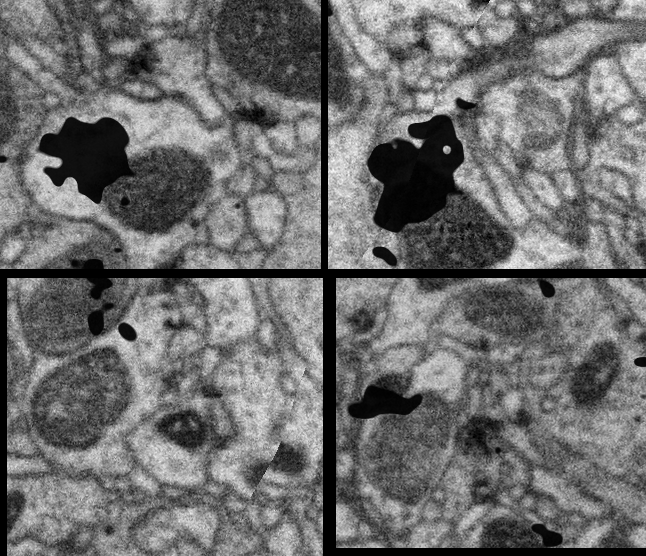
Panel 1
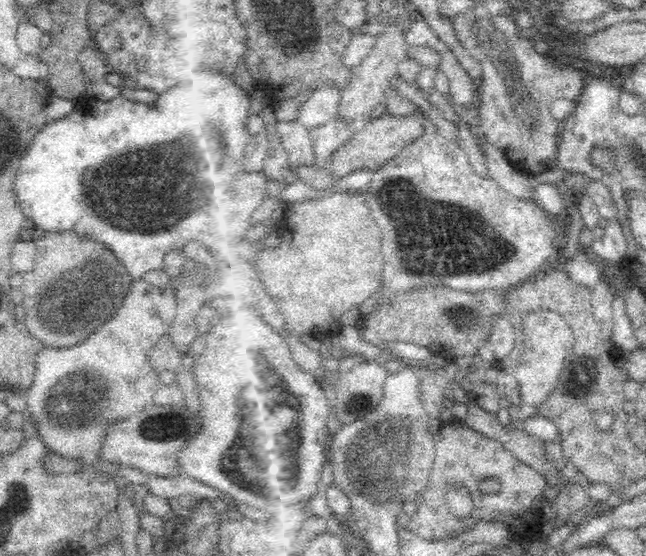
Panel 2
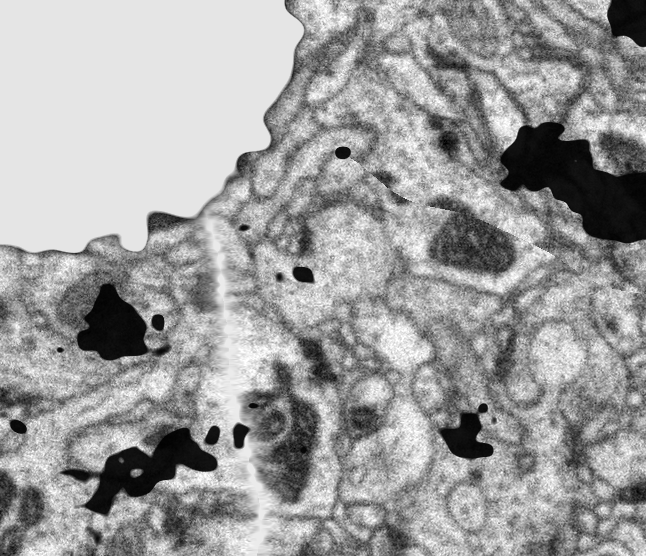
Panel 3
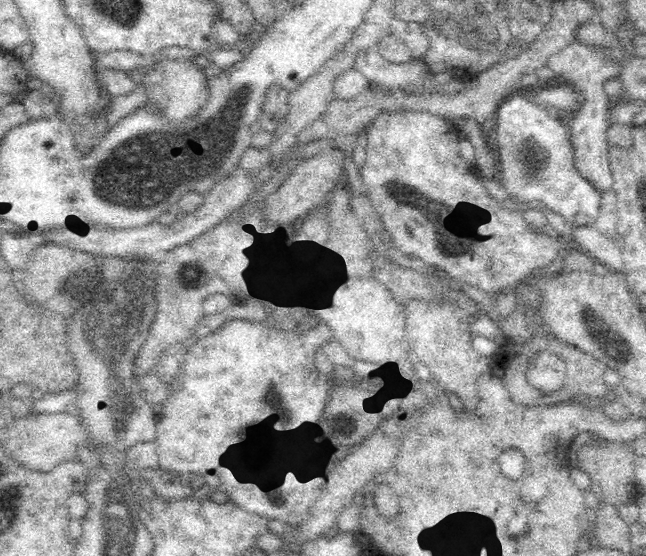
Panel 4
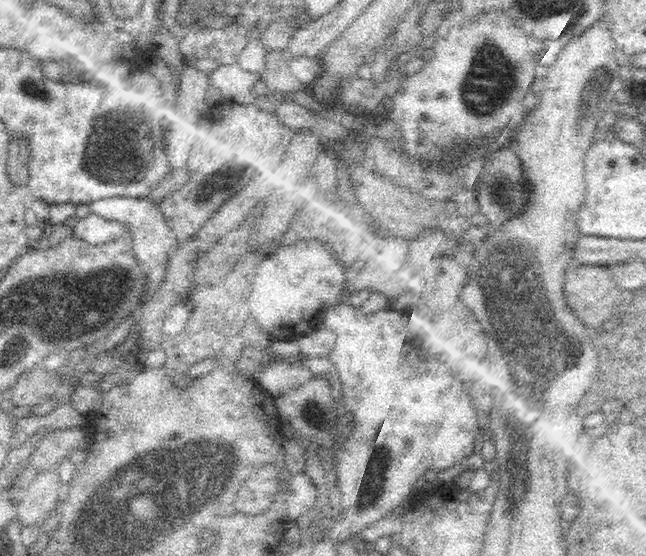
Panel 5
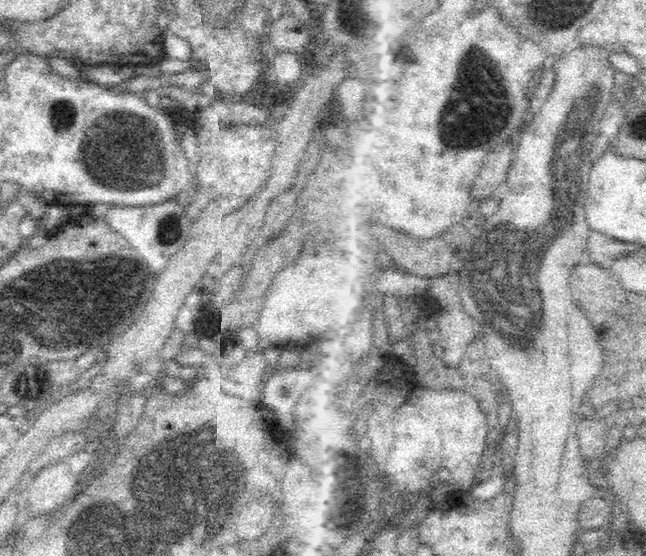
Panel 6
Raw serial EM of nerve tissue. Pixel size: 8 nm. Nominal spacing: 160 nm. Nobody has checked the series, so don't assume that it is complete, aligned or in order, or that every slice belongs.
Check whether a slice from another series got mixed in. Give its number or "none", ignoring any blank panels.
none

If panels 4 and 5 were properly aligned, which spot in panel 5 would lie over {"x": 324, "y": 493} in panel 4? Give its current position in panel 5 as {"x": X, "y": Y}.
{"x": 321, "y": 475}

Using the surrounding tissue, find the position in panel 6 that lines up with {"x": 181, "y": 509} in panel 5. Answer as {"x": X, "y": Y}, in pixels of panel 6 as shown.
{"x": 182, "y": 508}

